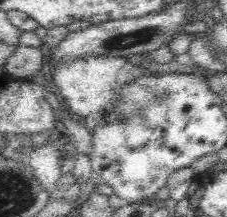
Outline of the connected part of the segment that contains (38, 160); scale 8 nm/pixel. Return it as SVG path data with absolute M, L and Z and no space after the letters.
M58 143L35 148L34 151L31 151L27 160L35 180L41 186L41 190L45 189L45 193L50 196L50 199L53 199L55 182L60 177L59 163Z

